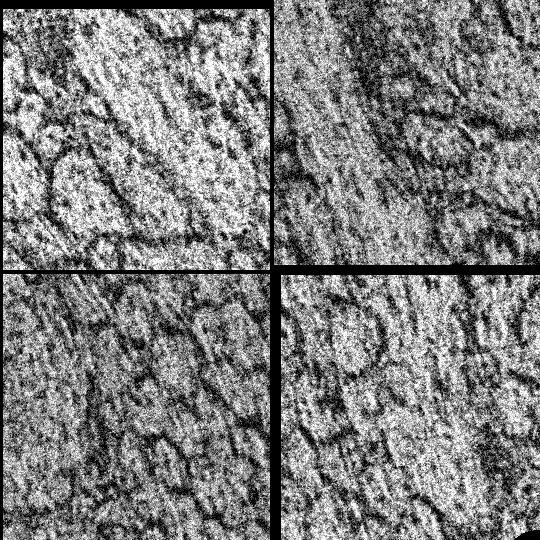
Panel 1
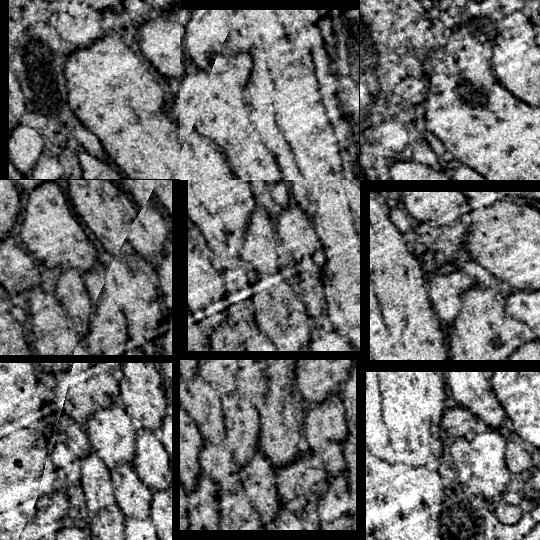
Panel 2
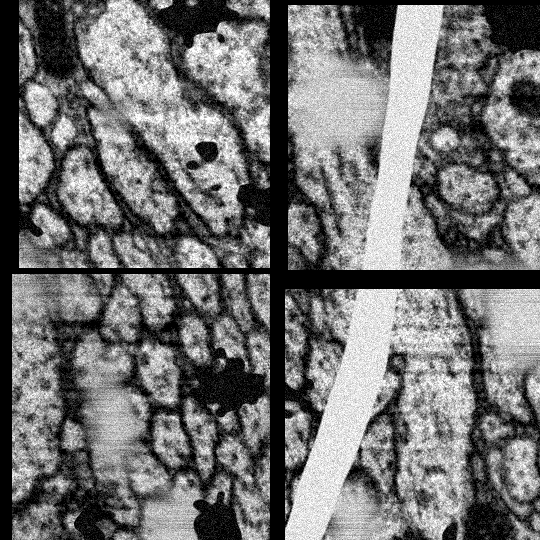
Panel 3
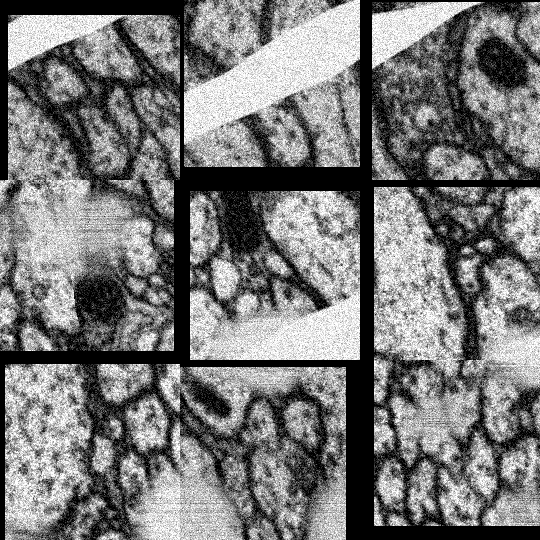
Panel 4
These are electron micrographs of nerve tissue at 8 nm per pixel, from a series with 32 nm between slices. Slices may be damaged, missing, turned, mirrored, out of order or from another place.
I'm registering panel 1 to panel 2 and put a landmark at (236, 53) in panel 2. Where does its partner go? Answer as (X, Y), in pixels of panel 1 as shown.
(240, 20)

